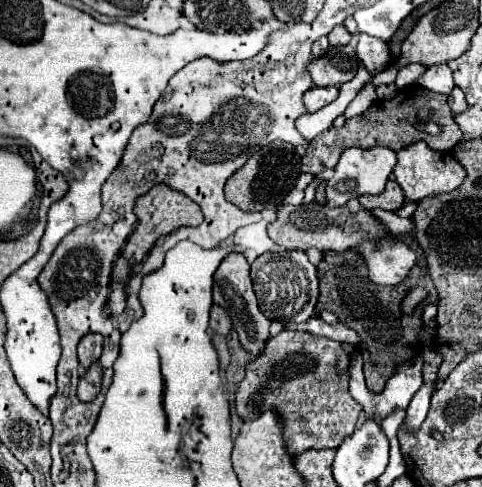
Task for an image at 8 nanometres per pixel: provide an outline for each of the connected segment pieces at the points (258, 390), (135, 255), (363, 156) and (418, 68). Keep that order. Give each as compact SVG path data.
M283 330L275 338L269 340L265 352L257 356L247 366L247 376L237 386L235 394L235 408L243 420L251 420L259 416L261 410L277 408L283 416L283 436L291 454L301 454L305 450L323 450L323 448L337 448L345 436L353 434L355 422L361 414L361 404L349 394L349 370L339 374L337 362L343 356L341 344L335 340L327 340L325 336L313 336L309 332L297 330Z
M153 186L145 196L141 196L137 200L135 214L139 218L139 226L131 234L131 238L127 240L125 250L119 254L119 258L113 266L113 276L111 276L111 288L113 290L111 290L111 296L109 296L109 312L111 314L121 314L125 310L125 284L127 284L127 278L131 274L131 268L135 264L143 262L143 258L149 254L149 250L157 242L157 238L161 238L165 234L171 234L177 228L199 226L203 222L203 214L197 208L197 204L181 192L173 192L169 186Z
M373 146L373 148L347 148L339 164L335 166L335 176L327 182L327 200L329 206L345 206L349 200L363 196L363 194L381 194L385 190L385 184L395 168L397 154L391 148Z
M409 64L409 66L401 68L399 74L397 74L397 80L395 80L397 88L403 88L403 86L409 86L409 84L417 82L417 78L419 78L423 72L425 72L425 66L421 66L421 64Z

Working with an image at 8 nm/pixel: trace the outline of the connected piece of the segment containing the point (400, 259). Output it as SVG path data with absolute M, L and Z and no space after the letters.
M361 244L357 254L365 260L369 270L369 280L381 286L401 284L413 266L419 264L417 254L405 244L381 244L381 248L373 248L373 244Z

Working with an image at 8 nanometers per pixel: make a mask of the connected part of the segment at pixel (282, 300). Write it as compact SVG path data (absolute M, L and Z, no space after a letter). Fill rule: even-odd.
M301 250L267 252L251 264L251 278L253 290L259 300L259 308L269 320L277 320L283 326L287 326L311 318L319 296L319 278L315 266L309 262L305 252Z

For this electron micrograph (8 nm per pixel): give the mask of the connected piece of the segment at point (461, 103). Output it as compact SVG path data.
M455 88L449 96L449 106L451 106L451 112L457 114L457 112L463 112L465 110L465 98L463 98L463 92L459 88Z

